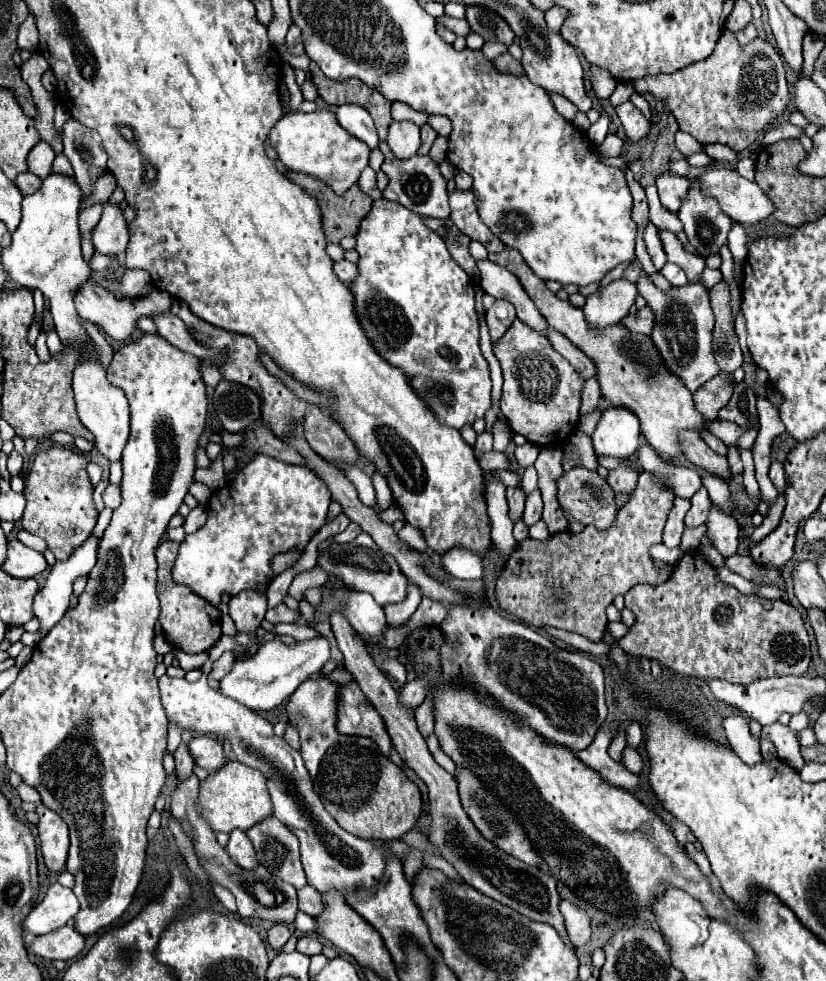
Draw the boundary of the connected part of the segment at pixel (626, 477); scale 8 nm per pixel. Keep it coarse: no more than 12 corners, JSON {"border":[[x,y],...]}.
{"border":[[623,464],[609,472],[607,484],[615,496],[637,488],[637,472]]}

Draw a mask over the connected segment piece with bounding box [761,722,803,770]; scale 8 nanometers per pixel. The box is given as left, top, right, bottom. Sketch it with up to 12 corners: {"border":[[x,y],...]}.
{"border":[[779,722],[761,730],[775,744],[779,760],[801,770],[799,732]]}

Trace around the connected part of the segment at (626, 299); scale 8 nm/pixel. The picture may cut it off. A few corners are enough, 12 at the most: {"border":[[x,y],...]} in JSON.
{"border":[[613,280],[587,296],[593,328],[619,324],[635,304],[637,288]]}

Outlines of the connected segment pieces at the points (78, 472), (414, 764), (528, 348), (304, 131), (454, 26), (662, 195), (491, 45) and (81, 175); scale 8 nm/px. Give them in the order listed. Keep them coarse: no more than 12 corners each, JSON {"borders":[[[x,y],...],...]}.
{"borders":[[[51,446],[25,470],[23,530],[57,560],[97,524],[89,458]],[[341,612],[345,668],[429,788],[429,840],[469,886],[569,948],[555,878],[473,828],[455,778]],[[519,318],[493,354],[509,428],[563,444],[583,380]],[[331,110],[289,112],[269,140],[289,170],[337,196],[359,180],[369,146]],[[445,16],[443,22],[457,36],[471,32],[467,20]],[[665,172],[657,178],[659,200],[677,214],[689,180]],[[485,42],[483,52],[489,60],[507,52],[501,42]],[[69,118],[63,154],[87,198],[107,172],[97,130]]]}

